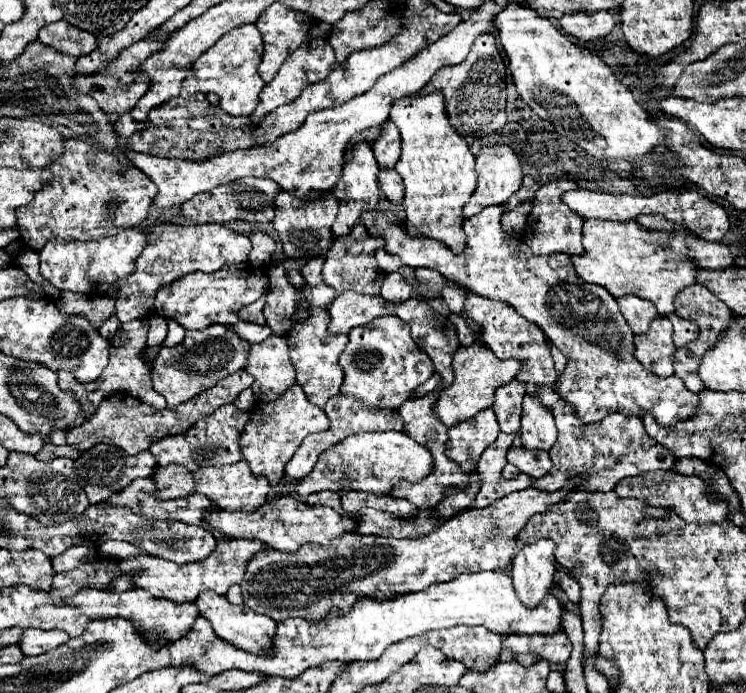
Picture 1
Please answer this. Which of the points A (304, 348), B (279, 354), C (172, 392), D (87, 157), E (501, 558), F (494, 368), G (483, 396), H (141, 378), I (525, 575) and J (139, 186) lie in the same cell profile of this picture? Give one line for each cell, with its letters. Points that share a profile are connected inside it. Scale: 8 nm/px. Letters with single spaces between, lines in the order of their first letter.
A
B
C
D J
E
F G
H
I

